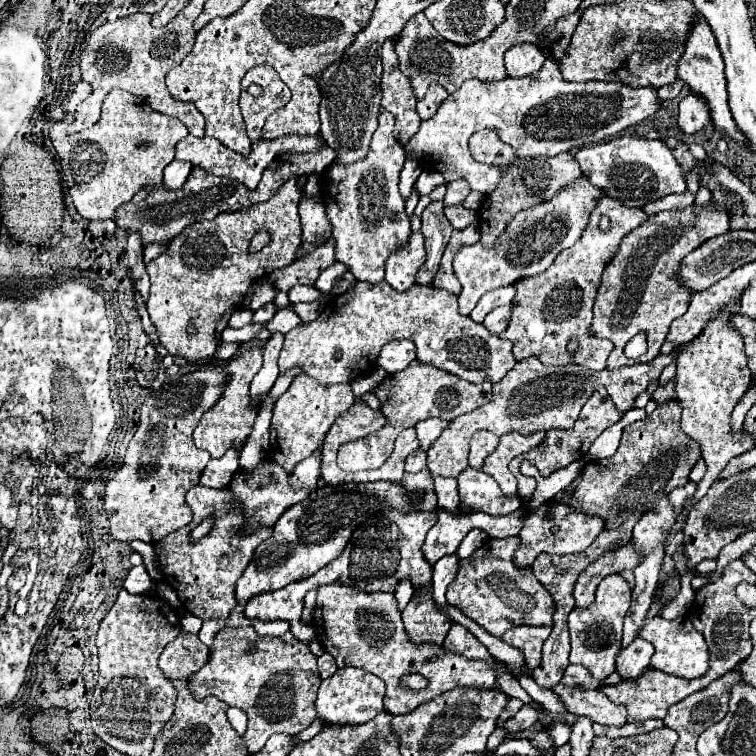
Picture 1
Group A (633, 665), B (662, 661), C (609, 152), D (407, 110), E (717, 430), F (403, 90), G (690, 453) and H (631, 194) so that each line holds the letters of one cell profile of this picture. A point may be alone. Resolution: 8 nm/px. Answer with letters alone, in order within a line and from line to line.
A
B
C H
D F
E
G

